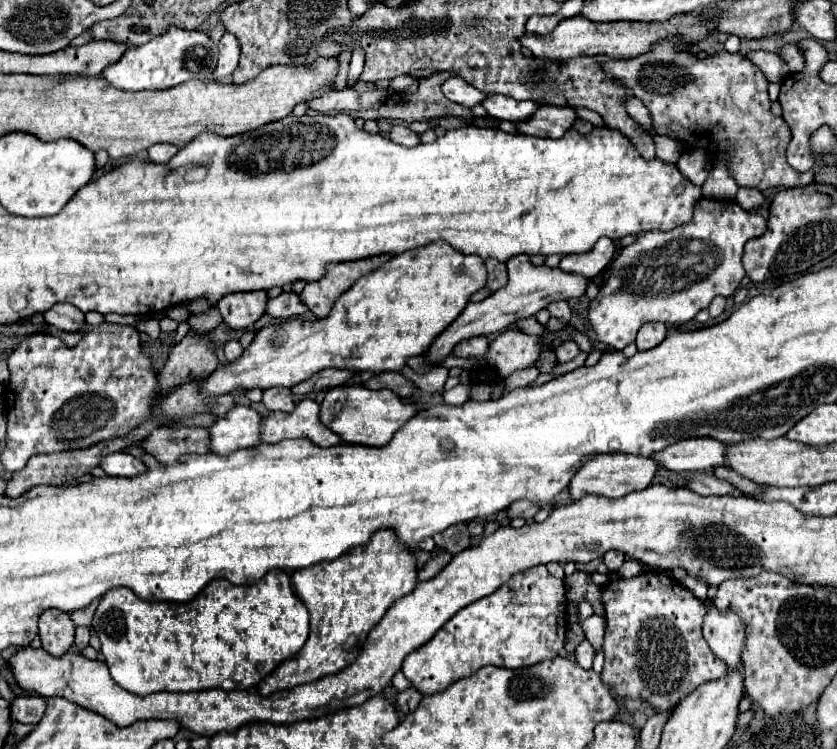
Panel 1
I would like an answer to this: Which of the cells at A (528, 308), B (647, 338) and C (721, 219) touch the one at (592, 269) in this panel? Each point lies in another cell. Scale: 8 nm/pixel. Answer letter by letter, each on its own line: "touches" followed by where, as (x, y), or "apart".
A: touches (574, 274)
B: apart
C: touches (612, 261)

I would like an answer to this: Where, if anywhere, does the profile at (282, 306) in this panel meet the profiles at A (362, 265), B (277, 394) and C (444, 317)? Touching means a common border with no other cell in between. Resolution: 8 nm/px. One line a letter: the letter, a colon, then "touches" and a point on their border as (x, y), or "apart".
A: touches (303, 303)
B: apart
C: touches (289, 318)

